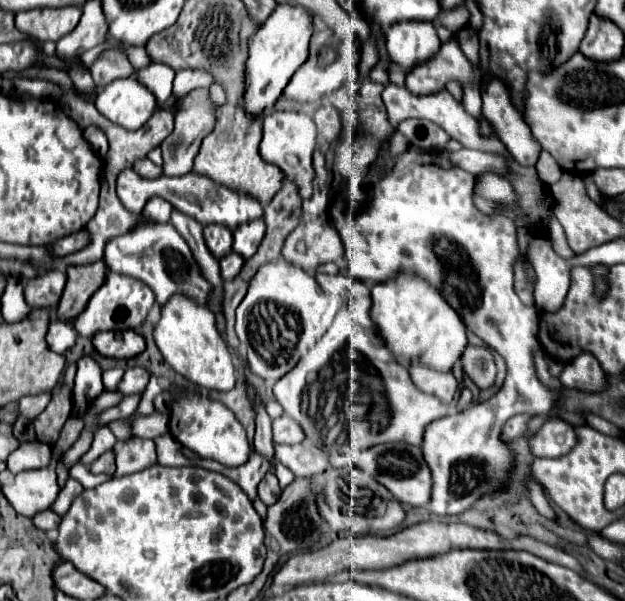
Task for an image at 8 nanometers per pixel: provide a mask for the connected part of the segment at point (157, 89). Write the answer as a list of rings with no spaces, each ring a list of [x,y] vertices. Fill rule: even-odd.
[[[152,62],[146,68],[138,70],[134,74],[134,78],[138,78],[138,82],[142,82],[142,86],[146,86],[154,94],[158,106],[162,106],[170,98],[170,94],[172,94],[174,70],[170,66],[166,66],[166,64]]]

